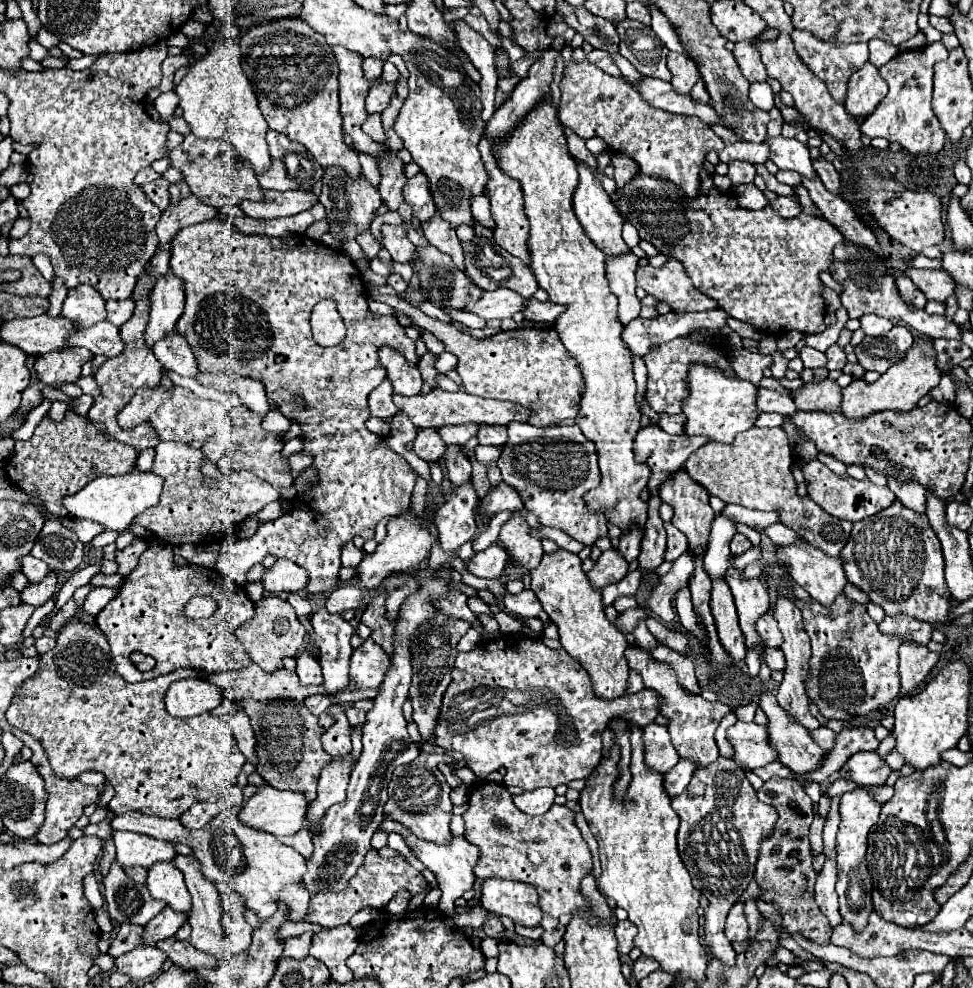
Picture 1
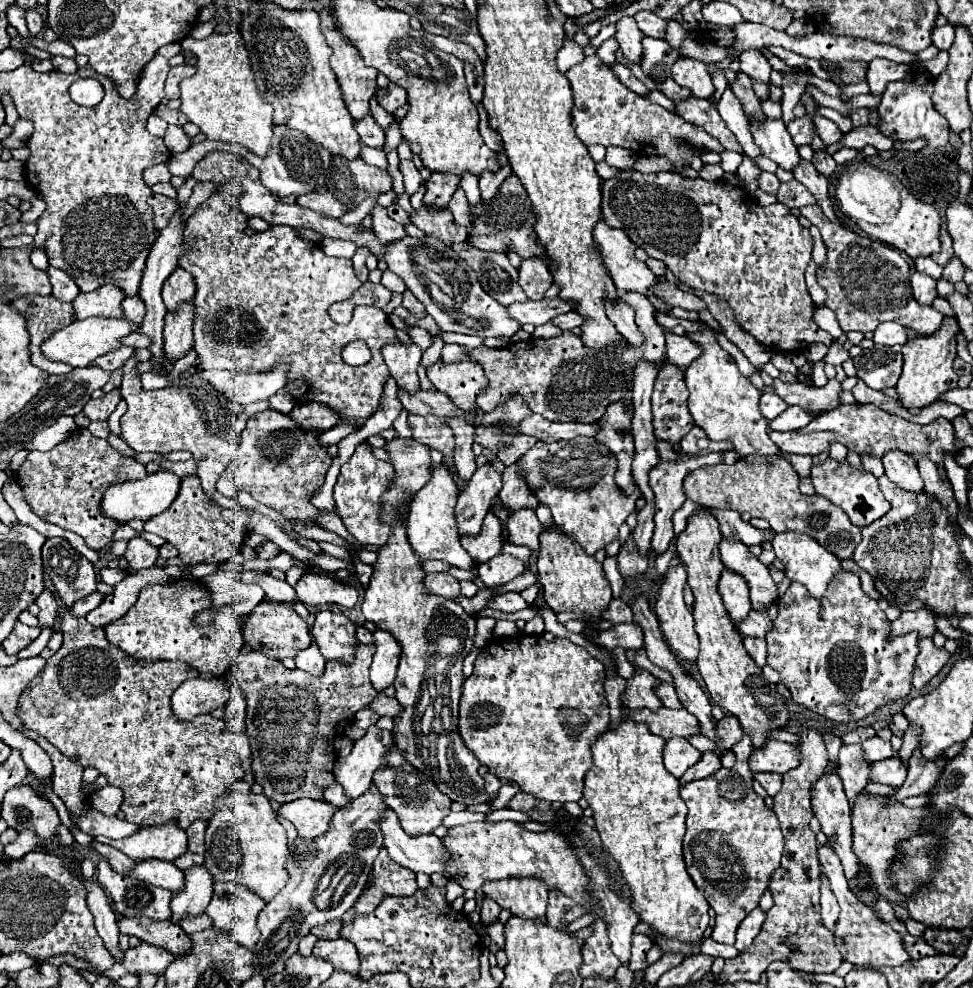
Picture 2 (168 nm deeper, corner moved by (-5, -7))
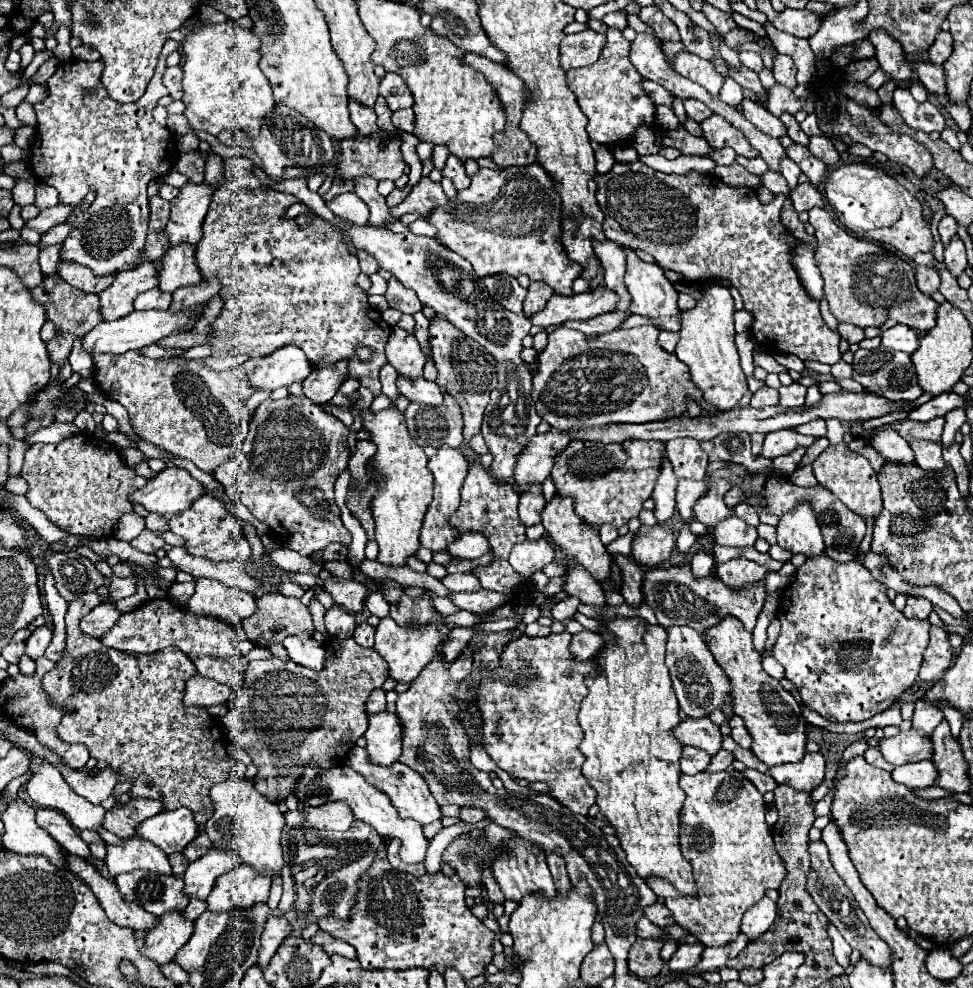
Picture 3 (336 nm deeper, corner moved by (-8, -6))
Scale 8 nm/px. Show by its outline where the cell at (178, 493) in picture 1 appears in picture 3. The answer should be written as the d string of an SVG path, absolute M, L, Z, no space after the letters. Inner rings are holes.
M204 494L202 498L198 498L194 502L194 506L190 510L164 516L164 520L168 522L168 526L174 534L184 538L186 552L192 556L202 556L202 558L208 558L214 562L224 562L224 560L248 560L252 554L250 542L248 542L242 526L226 510L226 506L222 506L222 502L218 498L214 498L212 494Z

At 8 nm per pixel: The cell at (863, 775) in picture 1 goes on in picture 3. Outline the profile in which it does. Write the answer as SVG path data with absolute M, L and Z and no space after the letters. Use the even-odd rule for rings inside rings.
M924 760L918 764L906 764L906 766L894 768L892 778L910 788L928 788L928 786L936 784L938 770L930 760Z

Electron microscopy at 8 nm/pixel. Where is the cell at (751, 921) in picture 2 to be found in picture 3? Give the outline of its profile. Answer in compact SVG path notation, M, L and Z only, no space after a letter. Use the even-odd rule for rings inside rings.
M764 896L742 918L740 932L746 934L750 940L754 940L754 938L762 936L772 926L774 920L776 920L776 902L770 900L768 896Z

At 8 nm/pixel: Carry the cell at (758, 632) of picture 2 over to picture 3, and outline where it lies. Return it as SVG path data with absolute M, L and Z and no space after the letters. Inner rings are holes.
M684 562L682 566L650 568L642 580L642 598L644 604L654 610L658 624L664 628L690 626L698 634L704 634L708 628L720 624L724 616L734 616L748 632L752 632L766 598L766 580L746 584L744 588L730 588L718 574L708 574L706 578L694 576L690 564Z

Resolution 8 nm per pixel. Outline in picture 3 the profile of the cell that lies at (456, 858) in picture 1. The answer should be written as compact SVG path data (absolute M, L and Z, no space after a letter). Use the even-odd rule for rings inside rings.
M314 760L306 762L302 766L302 776L298 778L298 784L294 788L294 796L298 798L298 802L306 804L306 806L322 806L326 802L336 802L342 800L346 804L350 804L350 808L354 810L354 816L366 824L370 824L378 834L388 834L392 838L398 838L402 842L400 846L400 856L406 862L422 862L426 848L428 848L428 840L422 834L422 826L416 820L410 818L400 818L398 810L392 806L390 798L376 790L372 784L368 784L358 772L354 772L348 766L336 766L330 770L320 768Z

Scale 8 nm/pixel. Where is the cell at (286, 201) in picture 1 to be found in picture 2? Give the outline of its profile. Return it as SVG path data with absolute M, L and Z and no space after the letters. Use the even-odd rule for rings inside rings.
M307 193L303 199L305 199L305 203L303 203L305 207L309 207L309 209L313 209L325 217L337 219L345 213L343 205L339 205L339 201L335 201L331 193L323 193L323 195L321 193Z

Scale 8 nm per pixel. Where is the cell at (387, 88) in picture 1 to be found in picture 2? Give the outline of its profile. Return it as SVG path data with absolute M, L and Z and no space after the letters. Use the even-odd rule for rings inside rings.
M391 83L391 85L385 87L385 89L377 89L377 101L379 101L379 105L381 105L387 113L393 115L393 113L407 101L407 93L405 93L403 87Z

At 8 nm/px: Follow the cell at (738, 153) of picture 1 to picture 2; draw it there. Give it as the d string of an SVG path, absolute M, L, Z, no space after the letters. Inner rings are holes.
M723 151L721 153L721 167L725 173L735 173L735 169L741 165L743 155L735 153L735 151Z

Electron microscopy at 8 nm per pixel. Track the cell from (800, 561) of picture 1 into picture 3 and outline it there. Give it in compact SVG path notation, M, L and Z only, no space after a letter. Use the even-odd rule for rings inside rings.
M798 502L790 512L784 512L778 520L778 544L792 554L818 556L824 554L824 540L818 518L810 502Z

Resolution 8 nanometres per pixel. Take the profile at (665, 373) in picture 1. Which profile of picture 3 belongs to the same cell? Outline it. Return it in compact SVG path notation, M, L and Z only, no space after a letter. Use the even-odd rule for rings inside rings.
M694 438L670 440L666 444L666 458L670 460L674 474L678 480L704 480L708 458L706 452L700 448L700 442Z

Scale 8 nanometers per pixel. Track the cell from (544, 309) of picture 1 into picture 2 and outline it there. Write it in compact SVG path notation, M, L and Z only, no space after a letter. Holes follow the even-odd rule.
M569 311L569 313L553 317L551 323L557 325L557 327L561 327L561 329L565 329L565 331L569 331L573 327L579 327L583 323L583 317L579 317L579 313L575 313L575 311Z

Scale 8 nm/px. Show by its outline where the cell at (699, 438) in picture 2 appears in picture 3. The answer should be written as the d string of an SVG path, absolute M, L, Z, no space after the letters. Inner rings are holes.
M722 434L714 440L702 442L702 450L710 460L726 460L734 464L742 464L750 472L772 472L772 460L762 456L752 456L750 436L746 434Z

